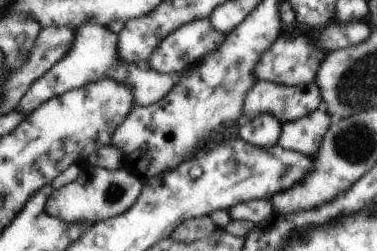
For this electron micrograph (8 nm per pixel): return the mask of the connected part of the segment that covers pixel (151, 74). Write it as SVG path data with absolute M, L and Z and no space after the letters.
M82 24L75 27L77 34L72 49L54 65L50 72L31 85L31 91L23 97L18 111L25 119L52 98L73 89L110 78L131 87L135 95L135 105L151 106L166 97L180 80L178 74L163 74L156 71L149 61L123 62L119 56L119 35L98 24Z

